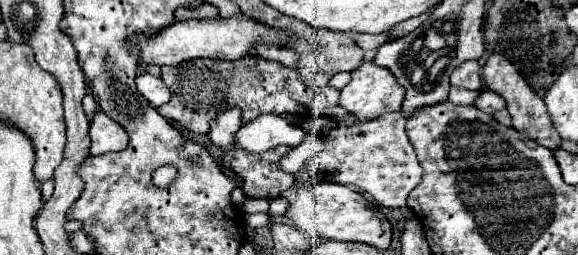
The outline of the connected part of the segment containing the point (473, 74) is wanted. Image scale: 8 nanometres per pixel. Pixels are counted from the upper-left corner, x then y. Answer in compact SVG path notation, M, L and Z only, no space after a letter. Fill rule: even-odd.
M466 61L462 67L458 67L450 73L450 83L456 87L472 89L472 91L482 91L480 63L478 61Z

